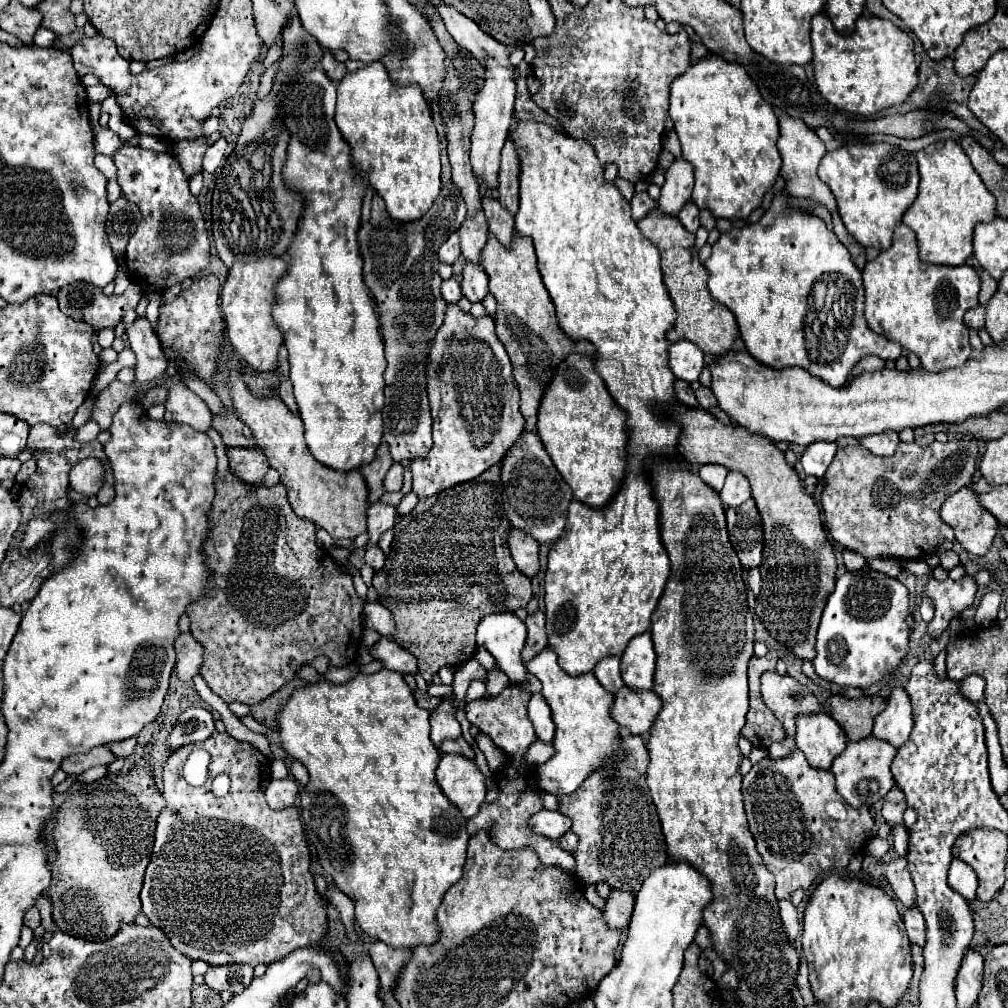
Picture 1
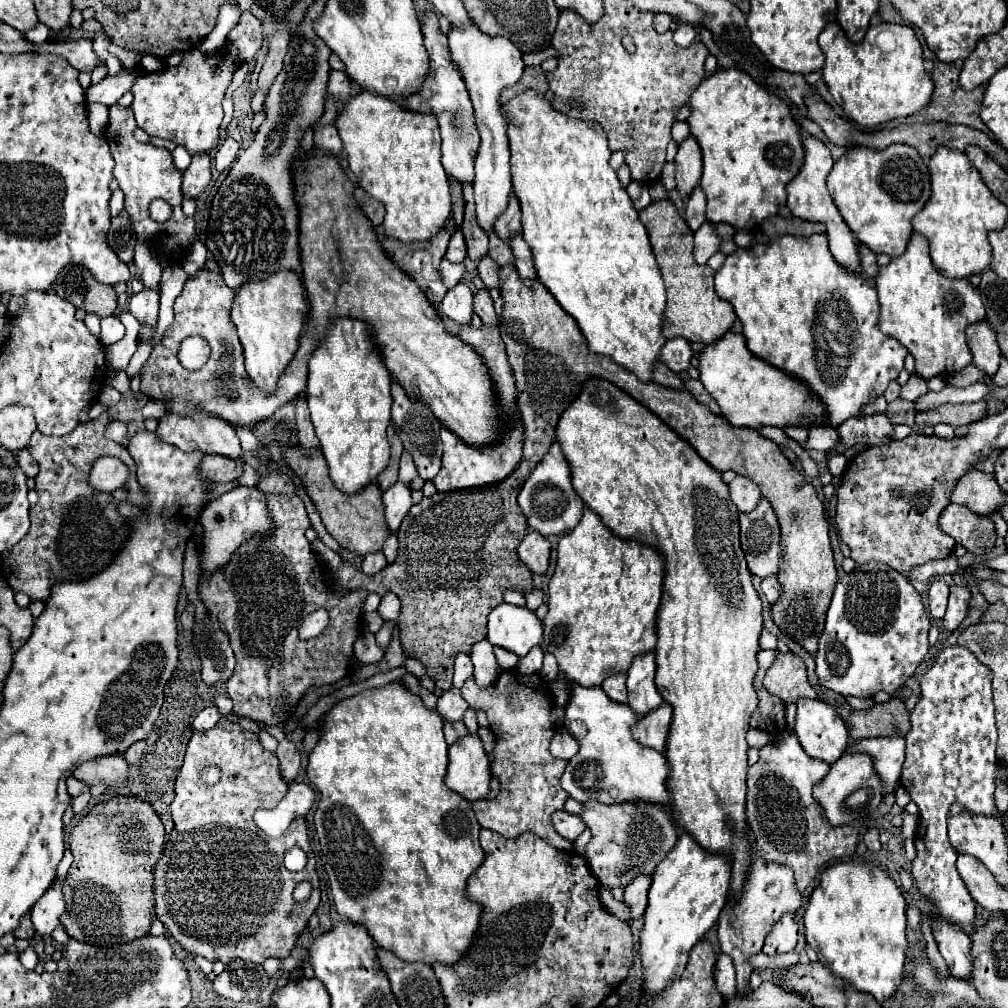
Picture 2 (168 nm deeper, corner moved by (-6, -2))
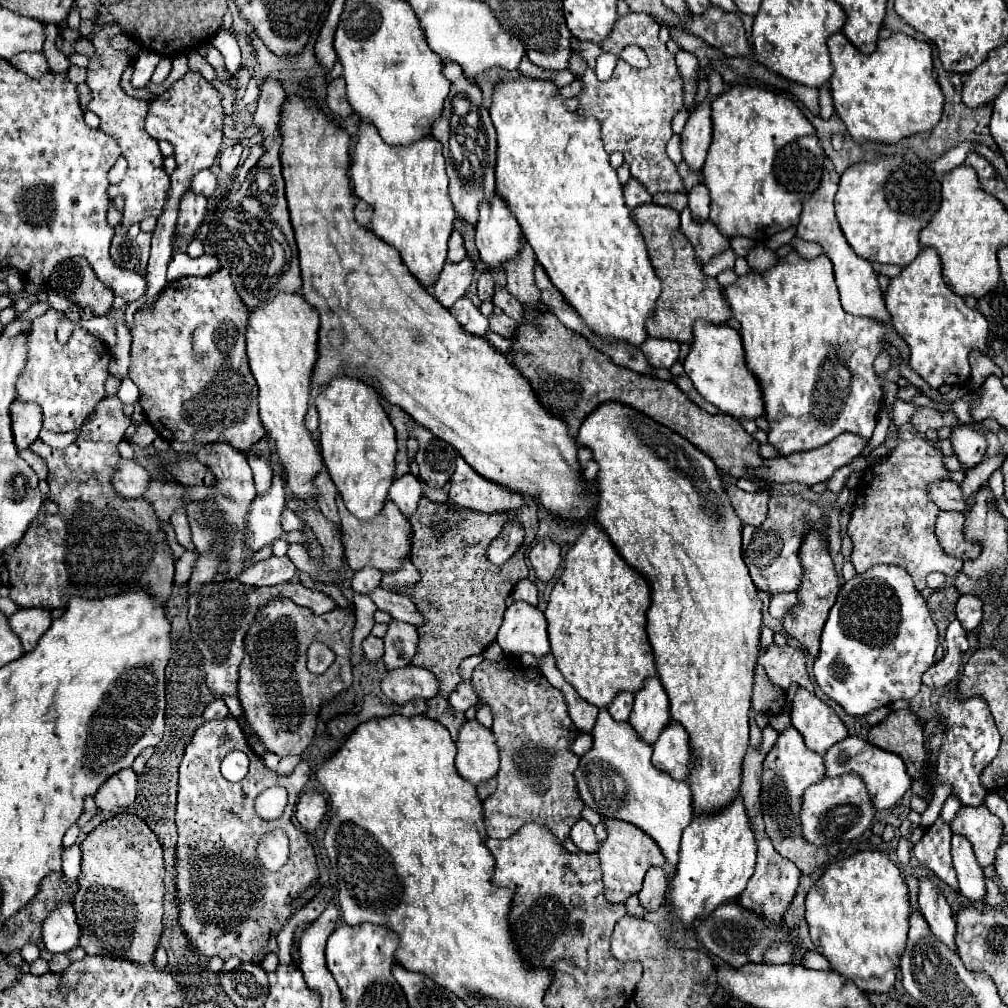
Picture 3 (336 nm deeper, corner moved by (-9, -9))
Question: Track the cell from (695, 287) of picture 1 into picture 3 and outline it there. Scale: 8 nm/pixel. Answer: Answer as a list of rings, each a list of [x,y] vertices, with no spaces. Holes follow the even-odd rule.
[[[646,203],[632,211],[632,219],[636,221],[646,239],[650,261],[654,265],[656,275],[662,281],[662,293],[656,301],[654,315],[648,319],[648,335],[692,345],[694,341],[692,329],[698,319],[724,325],[732,317],[730,307],[722,297],[718,281],[702,273],[702,265],[696,261],[690,241],[680,231],[680,213],[674,211],[672,207]]]

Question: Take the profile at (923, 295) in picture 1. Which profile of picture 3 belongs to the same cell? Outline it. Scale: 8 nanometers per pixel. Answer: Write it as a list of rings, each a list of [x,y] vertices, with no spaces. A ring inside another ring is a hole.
[[[924,247],[920,255],[900,271],[900,275],[890,279],[888,291],[884,293],[886,309],[892,317],[892,325],[896,333],[906,341],[910,347],[910,367],[934,389],[940,385],[964,385],[970,377],[968,353],[972,349],[986,351],[986,337],[988,337],[988,321],[976,309],[970,309],[962,297],[952,293],[942,279],[942,269],[938,261],[938,253],[934,247]]]

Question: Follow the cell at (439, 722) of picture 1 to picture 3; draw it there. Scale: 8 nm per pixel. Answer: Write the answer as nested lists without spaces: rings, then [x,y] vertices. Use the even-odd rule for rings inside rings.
[[[470,681],[466,683],[458,683],[458,687],[448,695],[448,703],[452,705],[452,709],[456,711],[468,711],[470,707],[478,705],[478,697],[470,685]]]

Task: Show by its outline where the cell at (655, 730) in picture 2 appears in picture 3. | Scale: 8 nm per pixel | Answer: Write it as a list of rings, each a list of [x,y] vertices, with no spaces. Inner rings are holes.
[[[670,721],[652,745],[652,749],[652,763],[658,769],[670,773],[678,781],[686,781],[692,767],[692,759],[688,747],[688,733],[680,723]]]

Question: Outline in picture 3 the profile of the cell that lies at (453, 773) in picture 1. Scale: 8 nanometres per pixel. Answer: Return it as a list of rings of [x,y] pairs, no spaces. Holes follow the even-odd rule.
[[[476,719],[466,721],[460,727],[460,735],[456,741],[456,769],[462,779],[472,785],[480,785],[488,779],[494,779],[498,773],[498,749],[494,743],[494,733],[482,727]]]

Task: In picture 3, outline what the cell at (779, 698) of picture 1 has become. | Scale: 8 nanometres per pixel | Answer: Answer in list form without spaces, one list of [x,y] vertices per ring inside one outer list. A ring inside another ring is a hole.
[[[772,645],[766,649],[766,653],[760,655],[758,663],[766,669],[772,685],[778,685],[784,691],[788,691],[792,685],[814,691],[806,673],[806,661],[802,649],[794,649],[790,645],[784,647]]]

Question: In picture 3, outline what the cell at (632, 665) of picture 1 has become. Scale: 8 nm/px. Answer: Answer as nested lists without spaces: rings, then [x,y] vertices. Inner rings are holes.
[[[646,677],[642,687],[634,693],[634,709],[628,723],[646,741],[654,743],[660,731],[670,721],[670,703],[658,677]]]

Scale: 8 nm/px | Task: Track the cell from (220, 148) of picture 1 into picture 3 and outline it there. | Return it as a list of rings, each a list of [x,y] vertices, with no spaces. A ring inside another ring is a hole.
[[[240,145],[238,147],[226,147],[220,153],[220,157],[218,157],[218,163],[220,163],[222,171],[228,173],[228,175],[232,175],[236,171],[238,163],[240,163],[240,155],[242,155],[242,147]]]

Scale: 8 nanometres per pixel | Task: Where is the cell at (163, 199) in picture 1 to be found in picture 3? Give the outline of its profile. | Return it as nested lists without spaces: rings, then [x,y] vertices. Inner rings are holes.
[[[114,23],[102,25],[100,31],[94,35],[92,43],[96,47],[98,59],[92,59],[88,65],[88,77],[86,77],[86,85],[92,91],[92,101],[88,103],[88,111],[96,113],[100,117],[100,129],[110,135],[122,149],[122,155],[128,161],[128,171],[124,175],[124,179],[118,185],[110,187],[110,199],[122,195],[124,197],[124,219],[122,225],[130,227],[134,223],[140,223],[146,217],[160,217],[160,213],[164,211],[164,205],[168,201],[168,189],[170,189],[170,177],[164,169],[164,157],[158,149],[158,141],[152,139],[146,131],[144,131],[144,119],[148,113],[148,101],[142,99],[134,99],[130,95],[126,95],[120,87],[120,75],[124,73],[124,69],[132,63],[132,59],[122,53],[116,51],[108,45],[110,37],[118,35],[120,27]]]

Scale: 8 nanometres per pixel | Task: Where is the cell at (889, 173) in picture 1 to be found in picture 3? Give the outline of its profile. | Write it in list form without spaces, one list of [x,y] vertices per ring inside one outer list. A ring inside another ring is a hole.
[[[914,153],[862,161],[842,173],[834,207],[846,241],[856,255],[906,267],[920,253],[920,229],[930,223],[940,207],[940,183],[930,165]]]

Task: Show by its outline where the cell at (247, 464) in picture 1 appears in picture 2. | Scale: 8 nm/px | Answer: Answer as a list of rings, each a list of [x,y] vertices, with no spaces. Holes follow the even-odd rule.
[[[205,454],[197,470],[207,482],[233,482],[243,472],[243,462],[231,462],[231,458],[225,456]]]

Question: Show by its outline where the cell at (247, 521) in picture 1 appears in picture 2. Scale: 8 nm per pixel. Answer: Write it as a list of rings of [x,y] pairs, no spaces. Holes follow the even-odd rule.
[[[267,496],[269,510],[275,520],[275,534],[271,538],[251,538],[245,546],[241,546],[231,562],[201,580],[201,600],[209,608],[209,614],[225,626],[225,632],[231,638],[231,646],[237,658],[237,666],[233,676],[229,678],[227,690],[233,700],[233,712],[239,716],[247,716],[253,722],[265,726],[283,728],[293,716],[301,696],[311,686],[335,684],[349,672],[349,660],[353,658],[353,644],[361,634],[361,604],[367,598],[365,590],[353,590],[345,598],[337,598],[325,584],[325,570],[319,558],[311,552],[311,544],[305,538],[305,530],[311,526],[305,506],[301,498],[295,496]],[[317,608],[325,608],[329,612],[331,624],[311,640],[299,640],[297,628],[305,620],[307,614]]]

